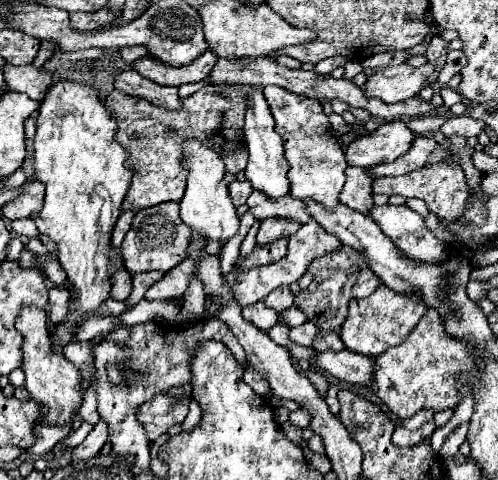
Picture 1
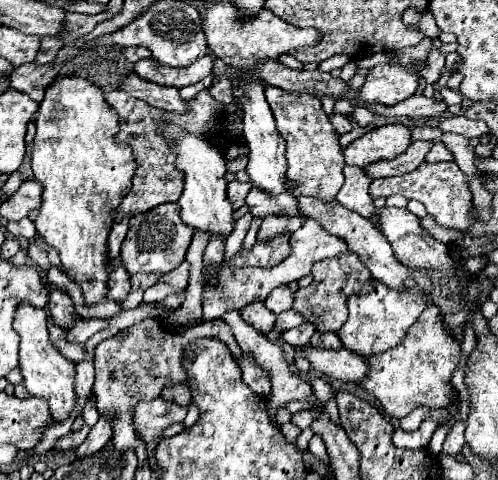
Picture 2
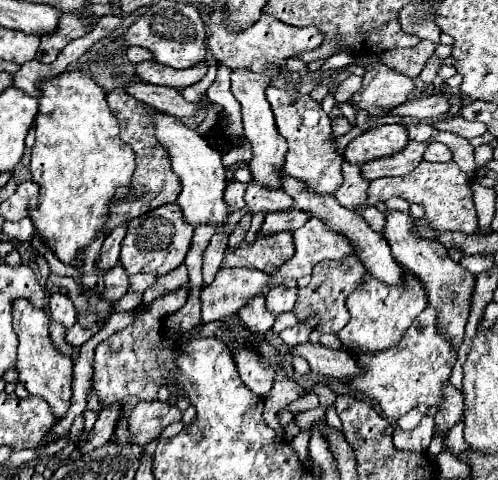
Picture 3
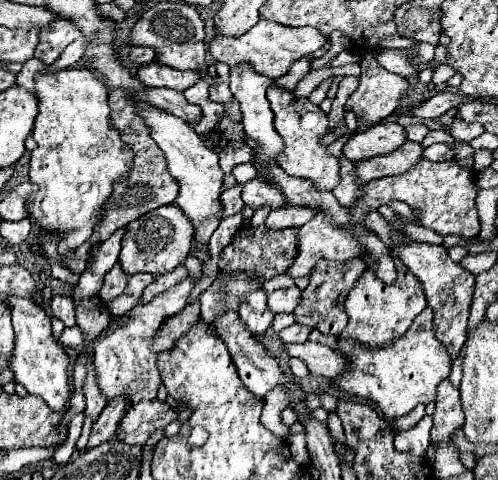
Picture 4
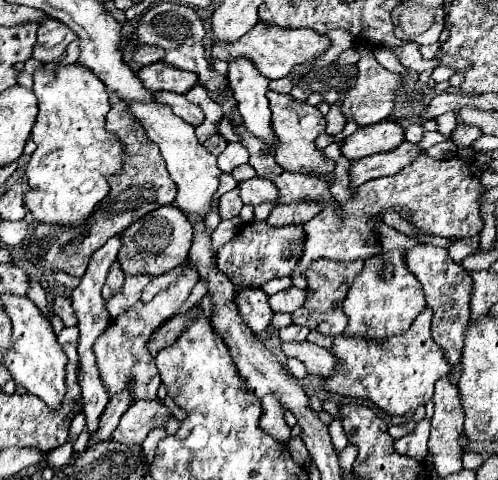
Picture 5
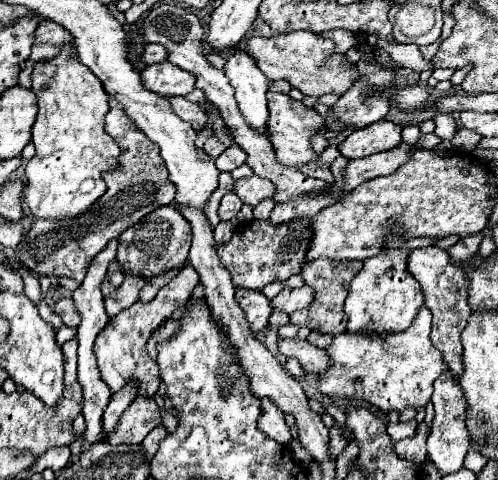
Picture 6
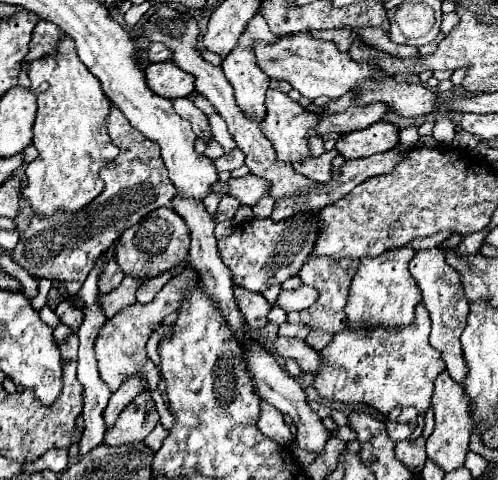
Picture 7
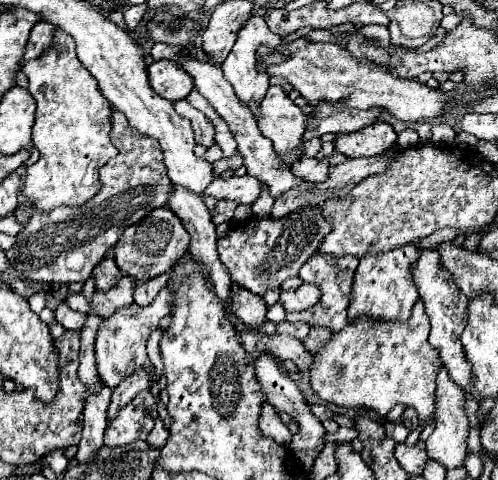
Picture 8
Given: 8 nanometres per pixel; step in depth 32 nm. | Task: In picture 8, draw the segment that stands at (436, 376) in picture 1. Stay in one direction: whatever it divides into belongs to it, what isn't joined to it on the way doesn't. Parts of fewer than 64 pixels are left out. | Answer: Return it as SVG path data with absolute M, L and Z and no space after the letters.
M418 300L412 308L412 316L406 322L384 322L374 320L368 316L360 316L356 320L348 320L348 324L334 332L330 342L326 342L316 354L310 368L310 386L318 394L320 400L340 406L340 408L364 408L368 412L374 412L378 418L386 416L392 406L398 402L410 406L416 410L418 420L424 428L428 422L435 422L434 410L436 410L436 374L442 366L442 360L438 358L436 348L428 342L430 332L430 320L424 312L422 300Z

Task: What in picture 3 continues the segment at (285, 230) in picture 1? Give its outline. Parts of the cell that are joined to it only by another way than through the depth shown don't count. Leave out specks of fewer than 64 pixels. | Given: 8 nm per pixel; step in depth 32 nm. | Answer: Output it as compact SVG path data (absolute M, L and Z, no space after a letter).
M290 208L280 212L270 212L262 224L262 232L282 232L282 230L298 230L304 222L310 220L310 212Z

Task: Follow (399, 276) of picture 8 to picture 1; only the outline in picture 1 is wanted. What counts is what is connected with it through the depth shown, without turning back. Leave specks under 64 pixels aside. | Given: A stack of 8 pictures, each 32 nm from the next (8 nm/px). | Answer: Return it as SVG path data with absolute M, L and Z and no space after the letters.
M380 284L380 288L376 288L370 296L354 298L348 304L348 318L338 330L338 336L342 338L348 350L364 356L378 356L380 352L386 352L388 348L404 342L408 330L418 324L424 312L426 304L418 294L398 294Z

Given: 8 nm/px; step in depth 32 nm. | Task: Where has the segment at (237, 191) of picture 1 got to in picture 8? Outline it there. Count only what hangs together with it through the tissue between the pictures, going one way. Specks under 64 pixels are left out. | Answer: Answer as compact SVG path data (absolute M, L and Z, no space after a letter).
M220 200L220 202L216 202L216 206L214 206L214 210L210 212L212 214L212 222L218 226L218 224L222 224L222 222L228 222L230 218L232 218L232 214L234 214L234 210L236 210L236 202L226 202L226 200Z

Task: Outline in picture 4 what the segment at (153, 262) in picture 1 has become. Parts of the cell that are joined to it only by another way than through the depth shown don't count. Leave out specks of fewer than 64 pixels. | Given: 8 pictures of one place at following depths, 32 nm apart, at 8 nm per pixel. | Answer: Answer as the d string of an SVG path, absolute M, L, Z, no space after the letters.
M174 204L152 210L144 214L140 220L134 220L128 224L124 238L122 238L122 250L118 256L118 262L126 274L138 274L138 272L148 272L148 274L166 274L172 272L176 266L184 264L186 256L192 250L192 240L194 240L194 226L188 222L188 218L176 208Z

